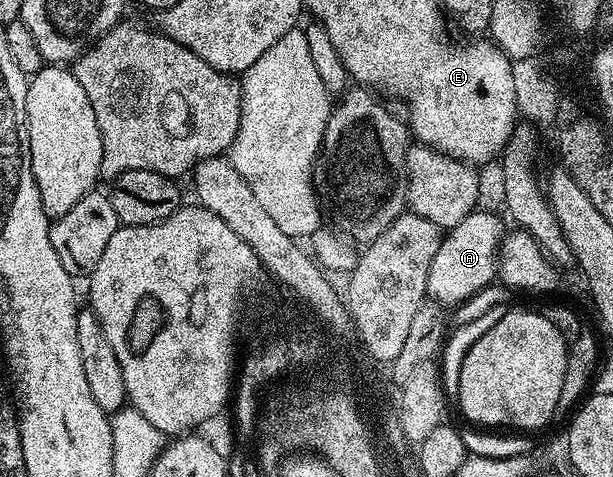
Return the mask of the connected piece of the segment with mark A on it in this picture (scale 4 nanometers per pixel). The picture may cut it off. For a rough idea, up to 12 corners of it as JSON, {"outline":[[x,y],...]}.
{"outline":[[477,208],[441,237],[429,299],[455,308],[493,285],[506,233]]}

